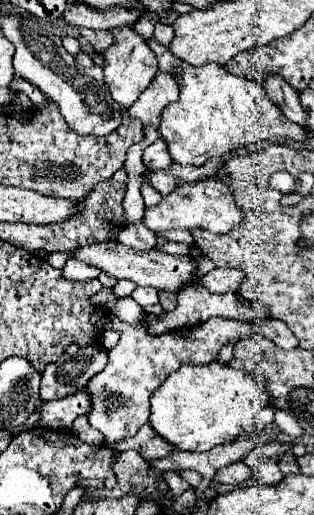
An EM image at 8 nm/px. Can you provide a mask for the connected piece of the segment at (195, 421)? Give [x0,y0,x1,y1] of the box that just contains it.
[149,360,269,452]

